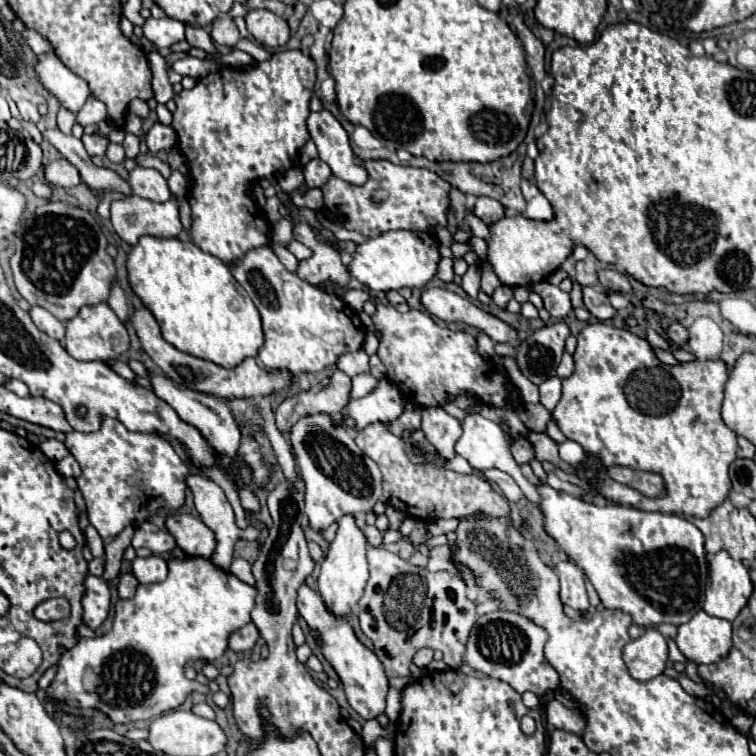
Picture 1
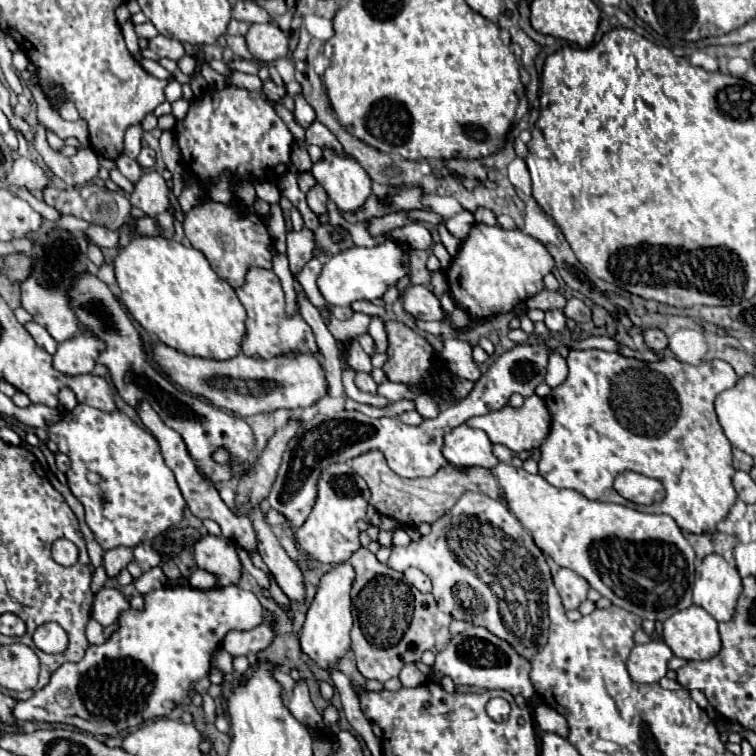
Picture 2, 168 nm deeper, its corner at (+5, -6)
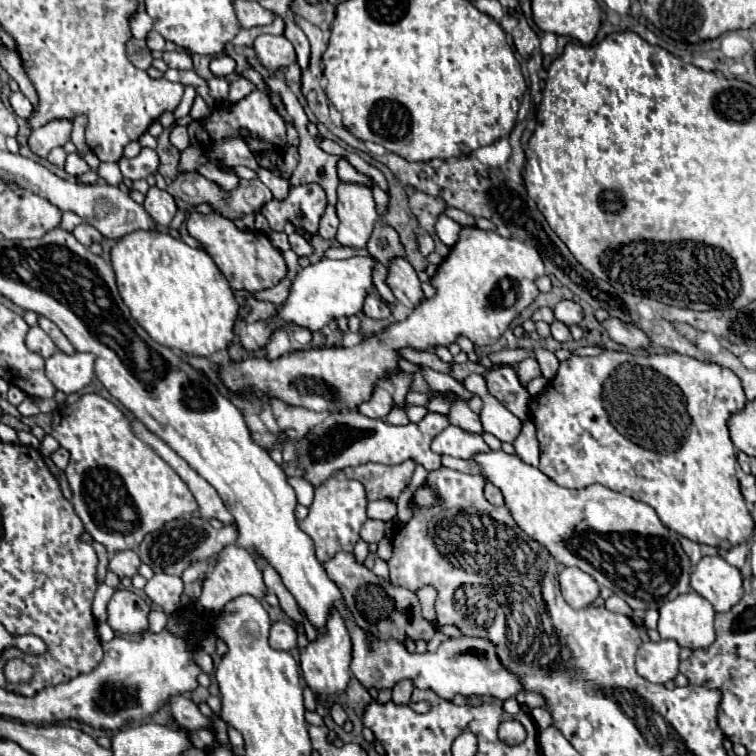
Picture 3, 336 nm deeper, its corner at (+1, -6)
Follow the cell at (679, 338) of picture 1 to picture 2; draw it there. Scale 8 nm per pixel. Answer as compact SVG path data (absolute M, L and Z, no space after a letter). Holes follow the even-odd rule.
M648 328L648 330L642 332L642 338L644 338L646 346L650 350L654 350L654 352L660 352L660 350L664 350L668 346L668 336L664 332L660 332L660 330Z

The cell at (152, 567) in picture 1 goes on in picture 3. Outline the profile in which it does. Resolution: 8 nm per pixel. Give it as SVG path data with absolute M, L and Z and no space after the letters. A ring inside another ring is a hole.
M154 574L148 584L144 586L146 596L158 606L162 608L168 616L178 610L180 606L180 594L182 594L182 580L178 576L170 576L170 574Z

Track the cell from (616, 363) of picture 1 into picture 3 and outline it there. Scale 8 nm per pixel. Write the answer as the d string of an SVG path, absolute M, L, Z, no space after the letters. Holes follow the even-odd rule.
M602 352L598 356L578 356L572 354L568 360L560 362L560 370L554 380L550 380L550 386L530 402L530 416L534 418L534 424L538 428L538 442L540 442L540 470L556 480L556 484L564 488L584 488L590 484L602 484L606 488L612 488L616 492L624 492L626 496L632 496L634 500L640 500L648 506L652 506L660 520L680 536L686 536L700 544L710 544L718 548L732 548L740 542L746 542L752 536L754 520L746 508L744 496L740 492L740 484L736 478L736 450L730 442L726 420L732 412L740 410L746 404L746 394L740 384L740 378L730 370L714 362L696 360L682 354L650 354L650 356L636 356L630 352Z

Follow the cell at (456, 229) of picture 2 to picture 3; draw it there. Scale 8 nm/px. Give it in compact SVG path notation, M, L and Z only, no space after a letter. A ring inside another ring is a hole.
M440 214L438 222L436 222L436 234L438 234L438 238L440 238L446 246L456 244L460 230L462 230L462 226L460 226L458 222L454 222L452 218L448 218L448 216Z

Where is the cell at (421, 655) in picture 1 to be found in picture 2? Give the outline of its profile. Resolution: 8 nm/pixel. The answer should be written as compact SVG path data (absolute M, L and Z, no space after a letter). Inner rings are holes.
M406 664L406 666L400 670L398 680L402 682L404 688L416 688L416 686L420 686L420 684L426 682L426 676L424 676L414 664Z

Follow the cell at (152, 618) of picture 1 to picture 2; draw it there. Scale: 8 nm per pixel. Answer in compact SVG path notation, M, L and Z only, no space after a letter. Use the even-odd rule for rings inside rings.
M176 586L176 588L160 588L156 592L150 592L148 596L144 596L144 610L128 610L124 612L124 616L120 616L118 620L118 630L100 646L90 646L86 656L80 660L80 662L66 662L62 664L50 678L50 682L40 690L36 692L30 700L24 700L24 702L16 702L12 714L18 722L24 722L24 720L30 720L30 722L50 722L50 724L70 724L70 726L76 726L88 734L94 734L94 736L118 736L118 732L126 730L126 728L134 728L134 726L140 726L142 722L146 720L154 720L154 718L160 718L160 716L168 716L174 706L178 706L188 694L190 694L190 688L192 688L192 682L200 680L200 678L206 678L208 672L210 672L210 666L212 666L212 654L216 652L216 648L220 648L226 632L230 632L232 628L236 630L252 630L256 628L258 624L264 622L264 608L260 604L260 600L248 592L248 590L242 590L240 586L228 586L228 588L212 588L212 590L194 590L194 588L188 588L188 586Z

